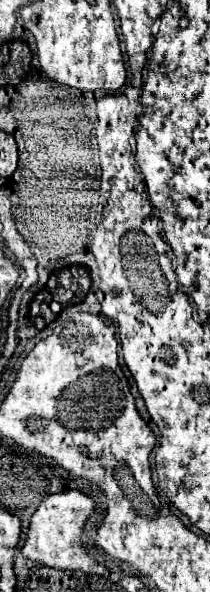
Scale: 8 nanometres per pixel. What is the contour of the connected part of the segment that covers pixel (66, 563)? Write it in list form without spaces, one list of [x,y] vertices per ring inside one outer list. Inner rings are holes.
[[[64,490],[58,494],[52,494],[42,500],[40,508],[34,512],[26,544],[22,548],[22,554],[38,564],[60,568],[60,570],[82,570],[82,572],[94,572],[96,562],[88,556],[88,552],[82,546],[82,528],[86,520],[94,512],[94,500],[80,490]]]

